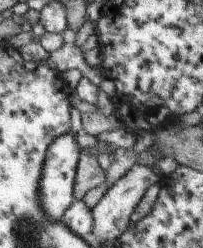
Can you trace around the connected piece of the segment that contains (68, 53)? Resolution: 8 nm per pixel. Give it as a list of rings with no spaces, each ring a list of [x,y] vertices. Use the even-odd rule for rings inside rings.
[[[76,27],[65,29],[65,33],[61,34],[63,44],[60,48],[49,53],[45,60],[46,65],[53,65],[53,69],[57,72],[65,72],[70,69],[80,71],[82,77],[91,79],[96,86],[101,83],[103,71],[101,66],[91,66],[82,56],[80,49],[75,48],[74,41],[76,36]]]

